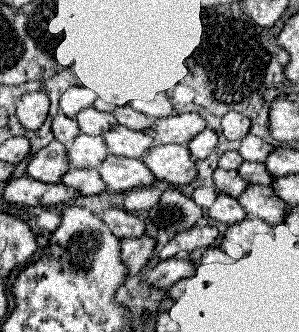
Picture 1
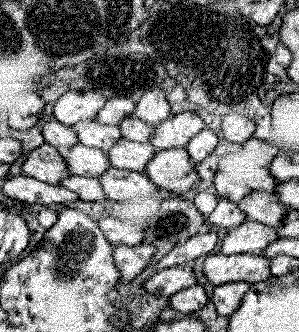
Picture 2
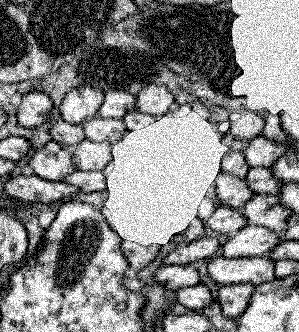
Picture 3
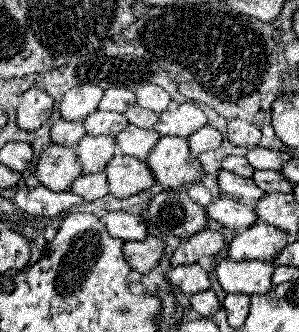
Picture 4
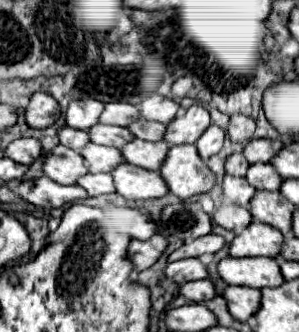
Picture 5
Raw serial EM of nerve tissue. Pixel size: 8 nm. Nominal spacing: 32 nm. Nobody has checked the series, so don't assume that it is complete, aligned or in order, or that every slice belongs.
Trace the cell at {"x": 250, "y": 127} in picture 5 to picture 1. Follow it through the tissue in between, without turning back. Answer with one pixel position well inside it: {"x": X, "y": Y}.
{"x": 235, "y": 126}

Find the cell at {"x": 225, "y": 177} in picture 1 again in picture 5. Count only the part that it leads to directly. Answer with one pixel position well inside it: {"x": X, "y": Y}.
{"x": 239, "y": 192}

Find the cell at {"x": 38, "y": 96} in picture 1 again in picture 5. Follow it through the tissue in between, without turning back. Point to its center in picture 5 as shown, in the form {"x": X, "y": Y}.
{"x": 43, "y": 110}

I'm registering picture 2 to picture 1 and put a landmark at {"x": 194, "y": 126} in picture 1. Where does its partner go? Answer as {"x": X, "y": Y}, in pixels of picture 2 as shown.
{"x": 189, "y": 128}

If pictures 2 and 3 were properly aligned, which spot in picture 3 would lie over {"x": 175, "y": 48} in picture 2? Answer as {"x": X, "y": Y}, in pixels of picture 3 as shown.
{"x": 179, "y": 49}

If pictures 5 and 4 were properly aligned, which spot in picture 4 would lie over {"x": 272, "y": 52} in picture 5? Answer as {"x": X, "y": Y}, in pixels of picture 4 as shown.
{"x": 278, "y": 55}

